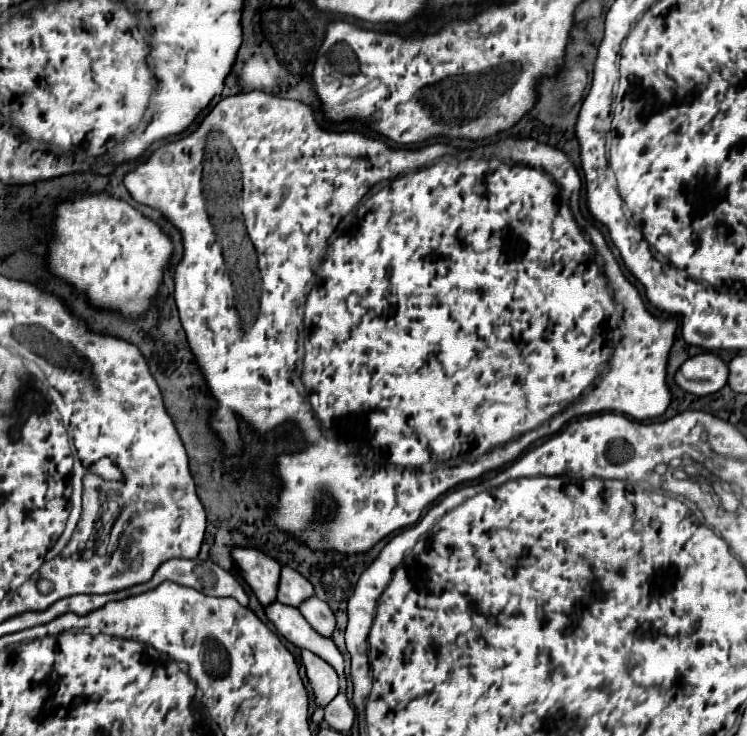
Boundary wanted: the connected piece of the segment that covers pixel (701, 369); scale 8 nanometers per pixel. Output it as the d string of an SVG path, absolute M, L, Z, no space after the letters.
M701 353L687 359L675 375L681 389L693 395L711 395L727 385L729 365L715 353Z

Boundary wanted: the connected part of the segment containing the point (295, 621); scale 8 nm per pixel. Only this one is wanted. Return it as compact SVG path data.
M273 601L271 605L265 607L265 615L275 625L275 629L277 629L277 633L281 637L285 637L287 641L291 641L299 649L313 651L315 655L319 655L321 659L325 659L327 663L331 663L337 669L337 673L339 673L339 691L345 693L343 655L339 653L339 649L335 647L335 643L329 637L317 633L307 623L307 619L299 613L297 607Z

